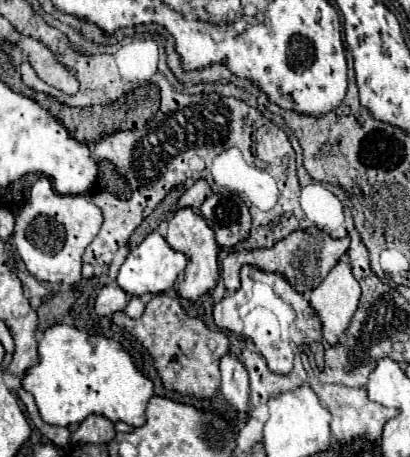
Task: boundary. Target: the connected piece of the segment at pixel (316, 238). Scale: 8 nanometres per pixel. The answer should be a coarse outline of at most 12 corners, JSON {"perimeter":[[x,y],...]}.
{"perimeter":[[310,228],[272,248],[230,252],[222,262],[228,294],[240,268],[282,274],[308,294],[346,254],[348,238]]}

